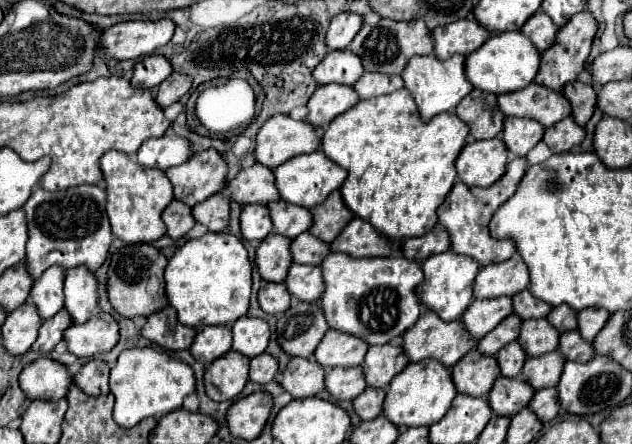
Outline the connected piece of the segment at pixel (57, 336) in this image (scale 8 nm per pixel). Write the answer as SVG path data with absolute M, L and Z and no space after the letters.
M61 309L59 313L55 313L49 321L43 321L41 329L39 329L39 337L37 341L33 343L31 351L35 353L49 353L61 339L63 339L63 331L71 325L71 317L69 317L69 311L67 309Z

